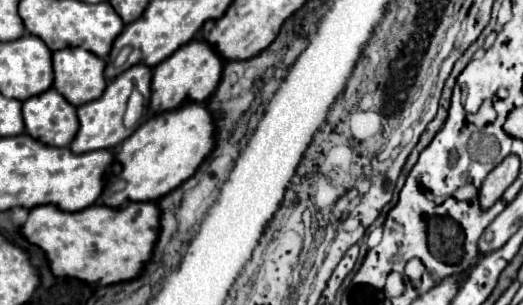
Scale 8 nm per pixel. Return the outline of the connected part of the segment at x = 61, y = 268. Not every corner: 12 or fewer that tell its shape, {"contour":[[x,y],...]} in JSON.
{"contour":[[36,206],[20,234],[54,276],[134,280],[160,210]]}

